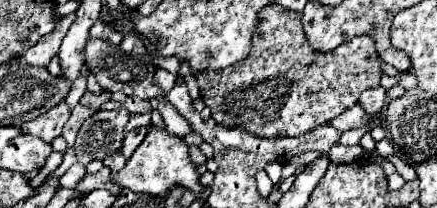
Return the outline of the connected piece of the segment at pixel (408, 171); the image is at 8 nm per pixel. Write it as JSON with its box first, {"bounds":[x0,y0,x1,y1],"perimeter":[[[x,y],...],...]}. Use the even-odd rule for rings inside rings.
{"bounds":[383,155,417,181],"perimeter":[[[391,155],[383,159],[391,162],[395,166],[396,171],[403,177],[405,181],[412,181],[417,178],[414,166],[406,164],[403,160],[401,160],[401,158]]]}

